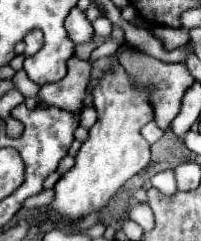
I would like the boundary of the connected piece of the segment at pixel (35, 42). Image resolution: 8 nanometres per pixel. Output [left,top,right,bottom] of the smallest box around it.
[24,29,44,57]

